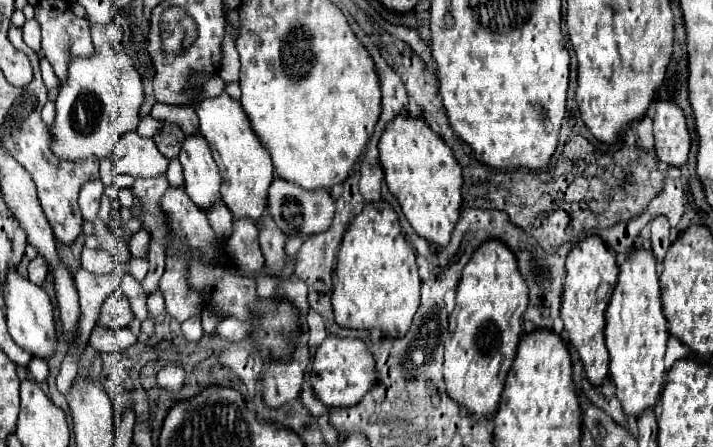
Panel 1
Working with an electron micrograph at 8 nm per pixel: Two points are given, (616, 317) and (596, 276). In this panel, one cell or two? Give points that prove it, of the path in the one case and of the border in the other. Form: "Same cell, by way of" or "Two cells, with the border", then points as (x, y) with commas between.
Two cells, with the border (609, 379), (608, 350), (604, 333), (606, 328), (605, 314), (611, 301), (613, 290), (615, 290), (617, 285), (620, 272), (619, 266)

